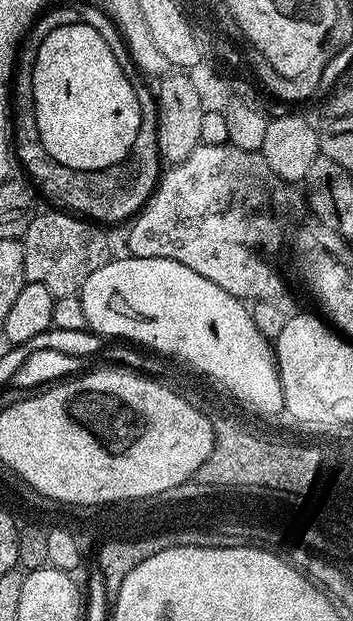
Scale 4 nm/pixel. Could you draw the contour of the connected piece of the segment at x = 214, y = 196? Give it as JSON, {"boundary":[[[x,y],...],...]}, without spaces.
{"boundary":[[[201,143],[197,145],[194,151],[190,151],[190,155],[186,155],[186,159],[182,159],[182,163],[168,165],[161,172],[156,190],[152,193],[152,198],[145,203],[143,209],[136,214],[134,220],[127,226],[127,228],[129,227],[127,252],[131,256],[141,257],[142,259],[174,259],[174,263],[182,263],[182,267],[190,267],[190,271],[202,275],[202,279],[208,279],[214,287],[218,287],[228,293],[229,296],[235,297],[241,303],[279,302],[279,297],[284,293],[284,277],[276,270],[276,265],[272,260],[275,259],[276,252],[279,251],[280,244],[284,241],[284,228],[288,225],[288,216],[292,213],[292,205],[298,204],[299,201],[301,204],[302,201],[301,194],[299,197],[292,189],[295,188],[289,182],[283,181],[278,175],[274,175],[274,171],[270,171],[270,167],[261,153],[242,151],[231,143],[226,145]]]}

